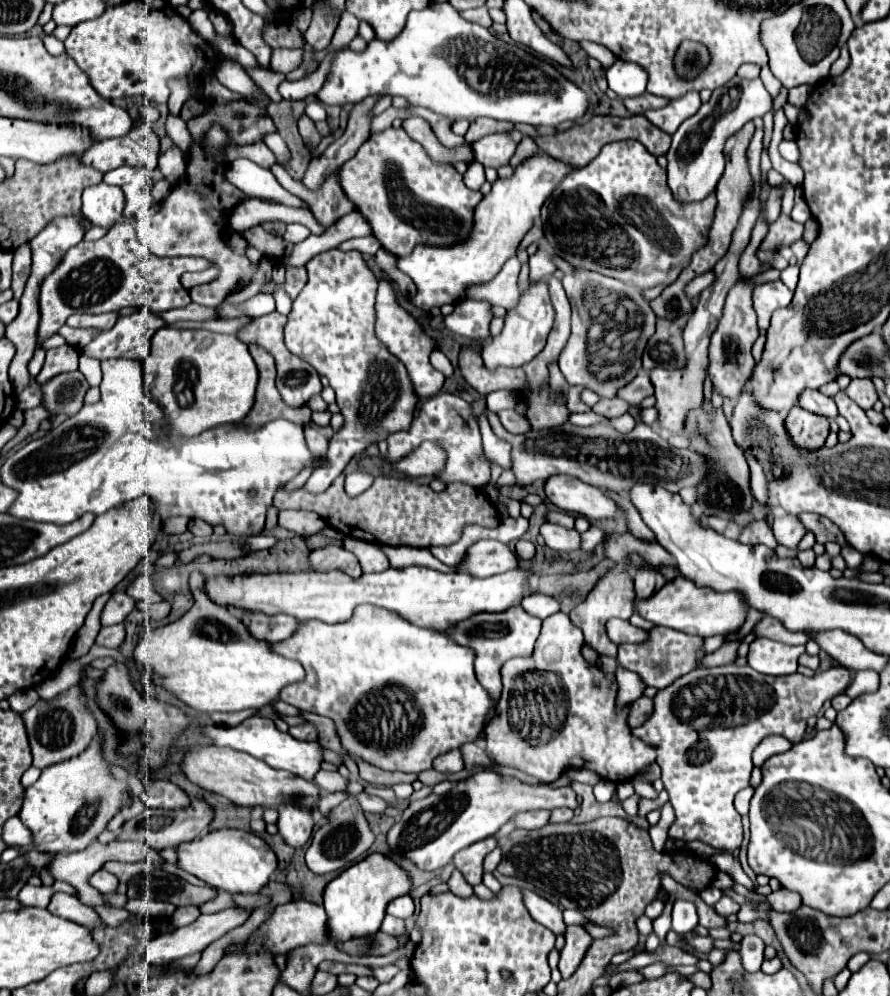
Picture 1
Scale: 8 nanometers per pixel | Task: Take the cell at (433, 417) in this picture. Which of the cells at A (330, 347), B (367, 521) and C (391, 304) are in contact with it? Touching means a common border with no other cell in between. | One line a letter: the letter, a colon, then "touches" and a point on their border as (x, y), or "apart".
A: touches (401, 431)
B: touches (465, 484)
C: touches (431, 397)

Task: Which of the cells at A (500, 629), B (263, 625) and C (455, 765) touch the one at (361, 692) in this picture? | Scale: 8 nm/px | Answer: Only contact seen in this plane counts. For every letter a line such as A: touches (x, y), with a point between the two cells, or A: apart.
A: touches (472, 666)
B: touches (288, 636)
C: touches (443, 754)

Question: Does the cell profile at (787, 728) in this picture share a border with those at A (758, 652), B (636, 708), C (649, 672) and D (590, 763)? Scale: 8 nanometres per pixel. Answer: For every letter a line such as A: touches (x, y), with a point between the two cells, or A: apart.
A: touches (767, 673)
B: touches (649, 717)
C: touches (678, 678)
D: touches (646, 743)

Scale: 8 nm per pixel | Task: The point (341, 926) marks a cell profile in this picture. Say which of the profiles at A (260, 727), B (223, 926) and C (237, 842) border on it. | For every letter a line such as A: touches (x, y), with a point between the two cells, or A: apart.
A: apart
B: apart
C: apart

